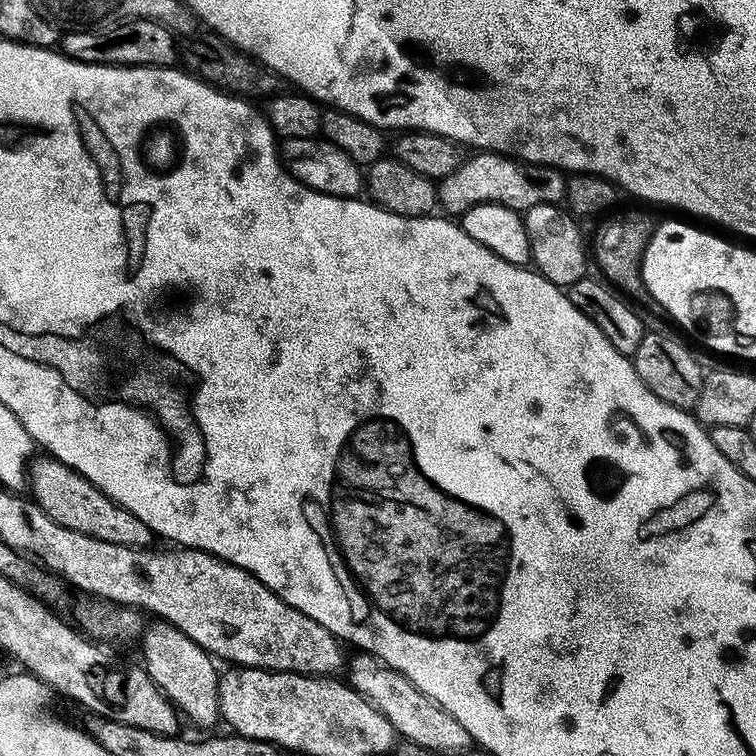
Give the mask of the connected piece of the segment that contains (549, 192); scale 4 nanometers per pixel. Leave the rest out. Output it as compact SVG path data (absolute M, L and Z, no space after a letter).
M480 150L462 161L458 170L454 170L454 174L446 174L446 178L438 181L438 204L441 209L445 208L443 211L448 214L462 214L470 210L470 206L479 204L501 204L523 214L530 210L530 206L560 204L565 199L567 191L568 181L561 169L552 168L549 164L528 164L525 160L516 159L515 156L503 156L500 152Z

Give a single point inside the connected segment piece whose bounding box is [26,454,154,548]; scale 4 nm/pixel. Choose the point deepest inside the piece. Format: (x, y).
(67, 497)

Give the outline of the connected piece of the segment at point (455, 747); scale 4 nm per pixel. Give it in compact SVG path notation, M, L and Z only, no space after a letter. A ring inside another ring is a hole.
M357 651L356 657L349 659L346 664L346 680L352 689L366 702L374 705L380 713L390 722L390 726L396 731L397 737L418 742L418 746L426 746L429 754L436 752L464 752L468 747L473 747L474 741L471 734L434 698L430 698L410 678L406 678L398 670L394 670L381 660L379 656L373 656L370 652Z

